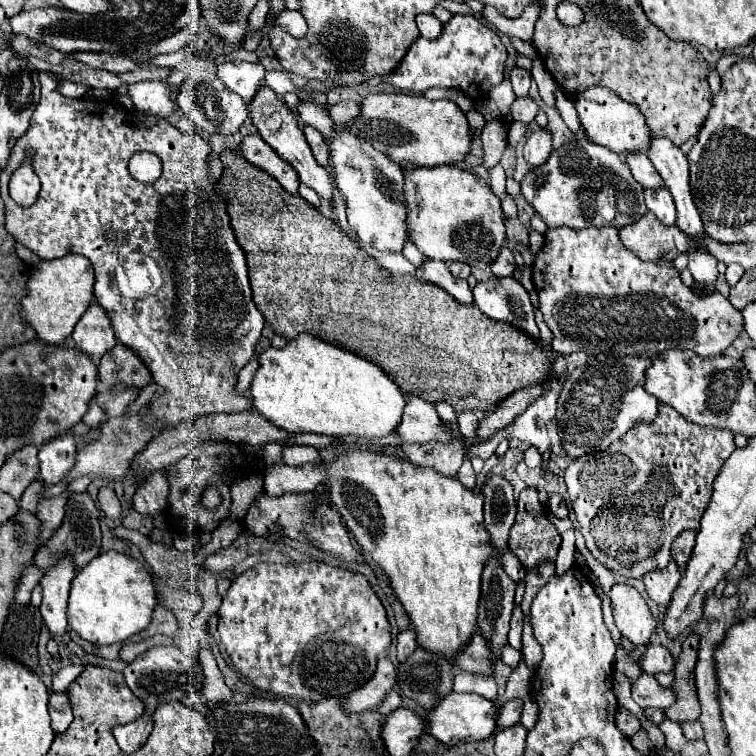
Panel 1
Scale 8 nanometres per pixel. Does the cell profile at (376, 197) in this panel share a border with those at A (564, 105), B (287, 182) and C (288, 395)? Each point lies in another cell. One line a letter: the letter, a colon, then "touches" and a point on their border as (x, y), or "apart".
A: apart
B: apart
C: apart

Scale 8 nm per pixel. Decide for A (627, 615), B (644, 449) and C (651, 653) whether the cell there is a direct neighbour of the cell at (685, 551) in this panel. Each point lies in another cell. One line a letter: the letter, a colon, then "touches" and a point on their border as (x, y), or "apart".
A: apart
B: touches (677, 537)
C: apart

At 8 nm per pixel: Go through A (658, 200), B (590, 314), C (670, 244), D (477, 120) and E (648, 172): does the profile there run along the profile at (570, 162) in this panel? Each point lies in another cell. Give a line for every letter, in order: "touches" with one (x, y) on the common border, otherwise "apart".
A: touches (644, 200)
B: touches (584, 228)
C: touches (634, 221)
D: apart
E: touches (632, 173)

